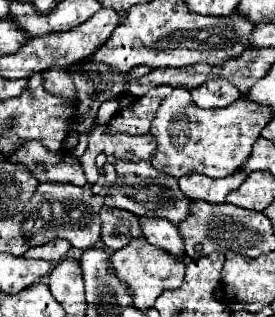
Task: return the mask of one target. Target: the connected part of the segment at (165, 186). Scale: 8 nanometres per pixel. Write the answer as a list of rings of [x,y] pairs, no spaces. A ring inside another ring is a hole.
[[[116,162],[116,182],[110,186],[106,194],[106,206],[128,210],[136,216],[154,216],[154,218],[166,218],[172,224],[180,224],[190,210],[190,200],[180,192],[178,180],[174,180],[168,174],[158,172],[150,162]]]

